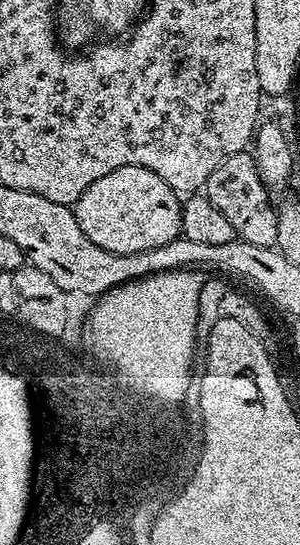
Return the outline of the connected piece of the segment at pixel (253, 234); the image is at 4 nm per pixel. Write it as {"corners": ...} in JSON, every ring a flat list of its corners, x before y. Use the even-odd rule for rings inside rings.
{"corners":[[241,150,228,160,220,160,219,166,208,176,204,187,206,199,232,223,235,235,248,244,277,247,278,245,278,210,275,199,267,190,260,176,260,168,256,164,253,153]]}

